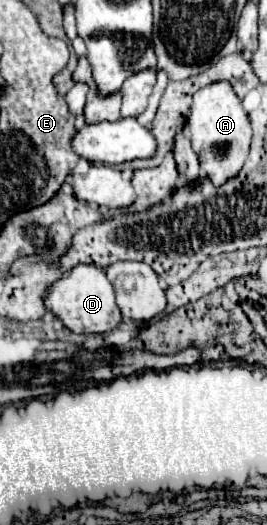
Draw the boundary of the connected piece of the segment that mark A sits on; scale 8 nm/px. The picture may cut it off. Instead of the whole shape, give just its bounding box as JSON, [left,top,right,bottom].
[187,81,251,183]

